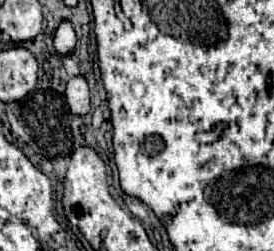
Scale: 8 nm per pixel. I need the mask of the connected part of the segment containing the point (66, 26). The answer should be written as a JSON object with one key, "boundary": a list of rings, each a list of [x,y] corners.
{"boundary":[[[62,19],[54,31],[54,51],[64,57],[64,55],[70,55],[74,47],[76,47],[74,25],[68,19]]]}

